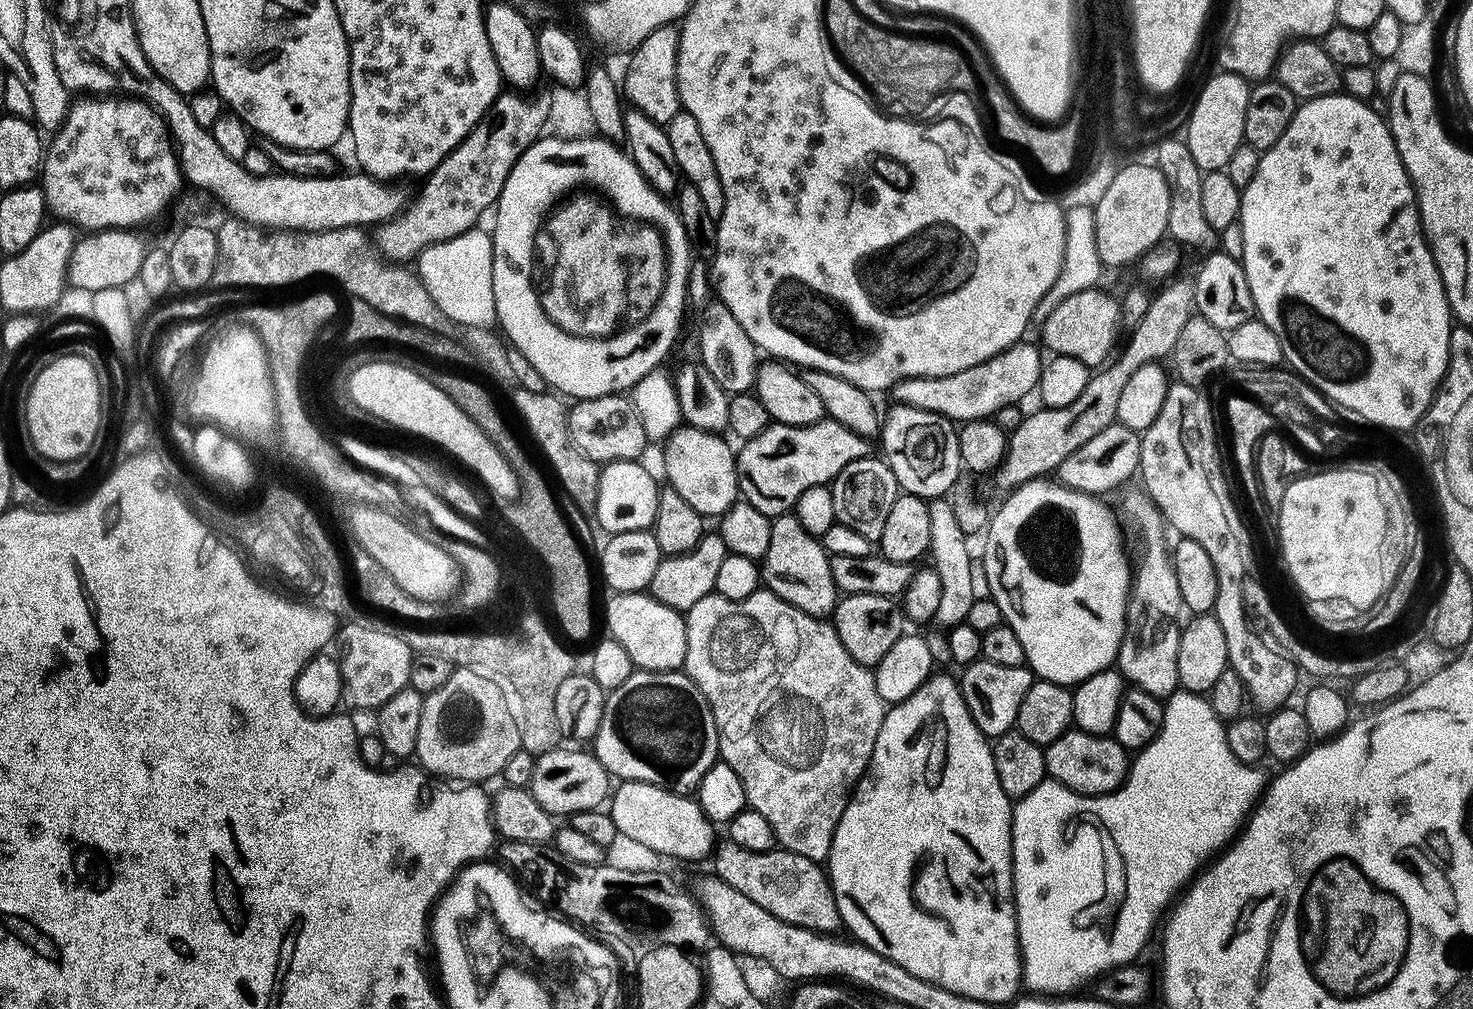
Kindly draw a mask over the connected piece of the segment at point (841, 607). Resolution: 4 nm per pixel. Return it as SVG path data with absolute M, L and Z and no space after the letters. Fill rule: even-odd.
M872 594L843 597L832 615L832 623L847 653L864 668L874 670L907 633L908 619L903 607L889 598Z

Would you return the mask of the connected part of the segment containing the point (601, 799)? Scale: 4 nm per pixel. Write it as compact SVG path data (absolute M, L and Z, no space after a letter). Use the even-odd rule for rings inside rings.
M564 746L541 755L536 761L530 785L532 797L552 816L571 818L579 812L594 812L609 803L614 788L613 777L602 766L602 762L591 751L567 752Z

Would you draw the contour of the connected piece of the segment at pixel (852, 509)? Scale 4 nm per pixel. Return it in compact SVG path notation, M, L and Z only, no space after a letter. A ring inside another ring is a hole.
M869 458L850 462L850 466L846 466L842 474L838 474L830 487L834 494L836 523L862 534L862 538L866 538L873 546L879 545L890 518L890 510L894 510L894 502L898 502L902 495L898 478L888 461Z

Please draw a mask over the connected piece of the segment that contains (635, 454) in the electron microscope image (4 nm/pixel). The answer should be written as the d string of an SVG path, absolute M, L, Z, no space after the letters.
M627 395L582 400L575 407L568 413L568 425L573 442L586 458L601 466L645 459L644 451L650 448L646 426L642 426L642 418Z

